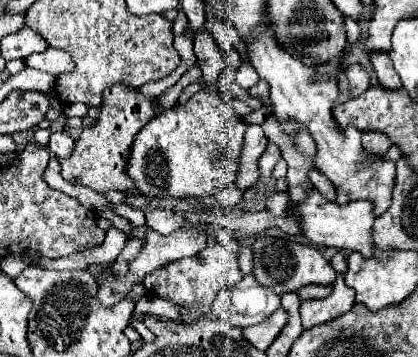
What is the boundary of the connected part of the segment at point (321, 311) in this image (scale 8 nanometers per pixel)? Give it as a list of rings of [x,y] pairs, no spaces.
[[[340,274],[334,282],[332,294],[322,300],[302,300],[300,304],[300,316],[302,326],[312,328],[320,322],[328,322],[344,312],[348,312],[354,306],[354,290],[346,286],[344,274]]]

